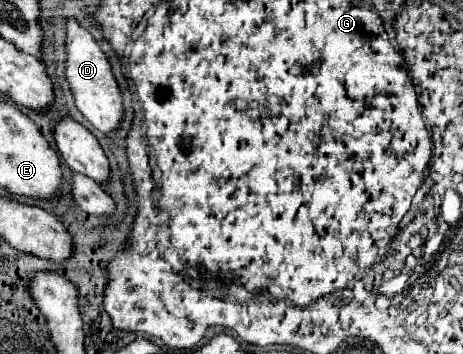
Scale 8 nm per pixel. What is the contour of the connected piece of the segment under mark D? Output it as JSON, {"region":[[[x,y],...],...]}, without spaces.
{"region":[[[65,18],[65,52],[67,52],[67,62],[65,62],[65,80],[69,82],[71,94],[75,98],[75,106],[79,112],[101,132],[111,132],[119,126],[123,108],[121,108],[121,94],[117,88],[117,82],[111,74],[111,64],[107,56],[101,52],[99,44],[93,40],[93,36],[79,26],[75,18]]]}

